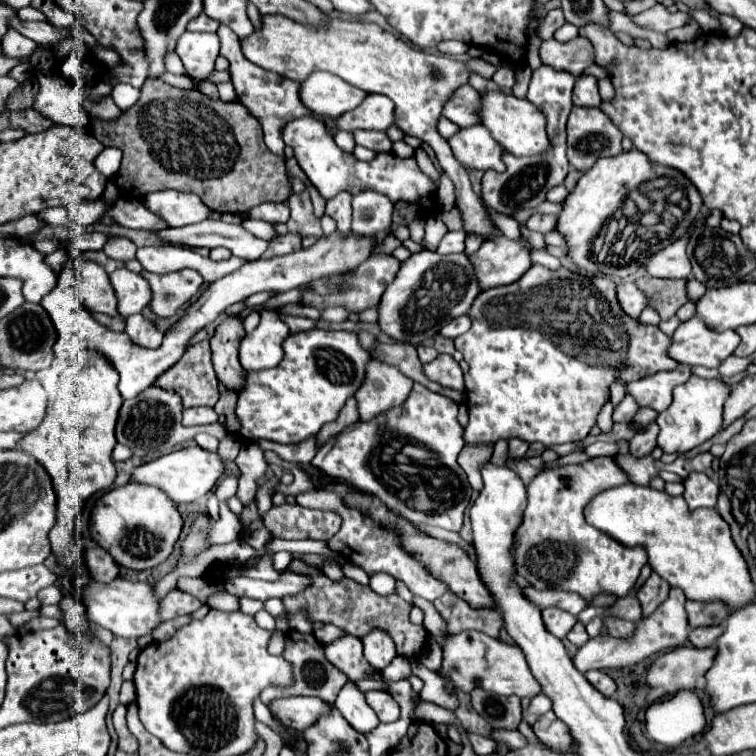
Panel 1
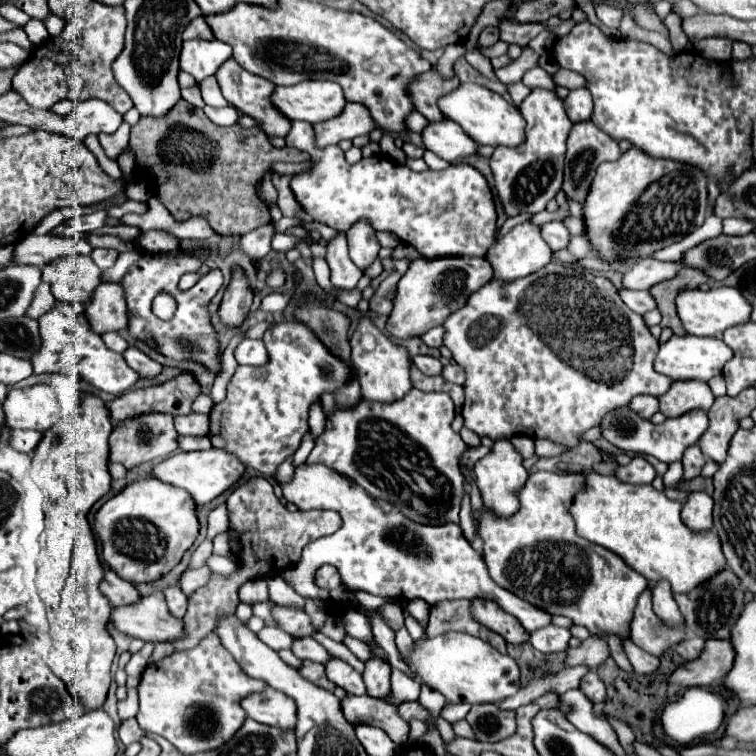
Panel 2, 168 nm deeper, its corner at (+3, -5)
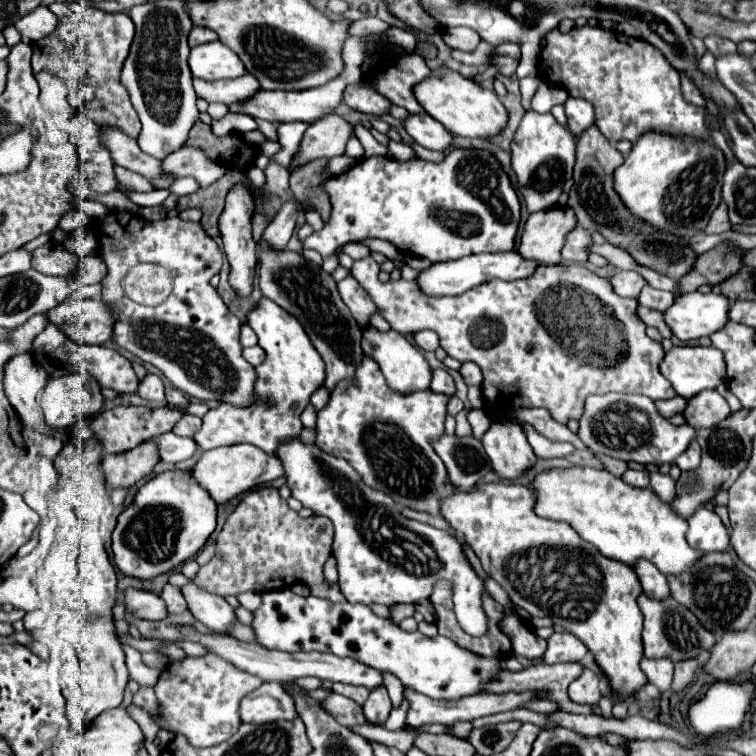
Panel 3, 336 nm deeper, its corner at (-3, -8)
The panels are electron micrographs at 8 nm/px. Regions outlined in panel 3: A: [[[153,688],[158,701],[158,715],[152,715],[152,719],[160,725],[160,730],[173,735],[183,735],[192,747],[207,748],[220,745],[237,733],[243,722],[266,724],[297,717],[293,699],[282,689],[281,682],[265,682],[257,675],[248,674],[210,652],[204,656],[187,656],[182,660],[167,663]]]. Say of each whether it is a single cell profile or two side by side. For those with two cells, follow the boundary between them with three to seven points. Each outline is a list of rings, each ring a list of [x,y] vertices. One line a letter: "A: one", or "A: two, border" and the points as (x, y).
A: two, border (265, 682), (249, 692), (239, 703), (238, 711), (242, 722)

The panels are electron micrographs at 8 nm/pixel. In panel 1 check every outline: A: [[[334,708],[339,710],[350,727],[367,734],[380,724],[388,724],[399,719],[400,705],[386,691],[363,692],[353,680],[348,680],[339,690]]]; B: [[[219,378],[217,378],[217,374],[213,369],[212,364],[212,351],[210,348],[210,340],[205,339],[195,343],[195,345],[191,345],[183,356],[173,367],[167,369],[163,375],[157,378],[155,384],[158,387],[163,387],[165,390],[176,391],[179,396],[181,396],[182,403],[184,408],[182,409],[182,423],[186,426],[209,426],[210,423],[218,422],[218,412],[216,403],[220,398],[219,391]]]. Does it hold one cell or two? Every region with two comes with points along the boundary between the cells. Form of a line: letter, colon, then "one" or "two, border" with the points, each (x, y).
A: two, border (365, 693), (365, 701), (380, 723)
B: two, border (184, 408), (197, 405), (213, 406), (216, 408)

